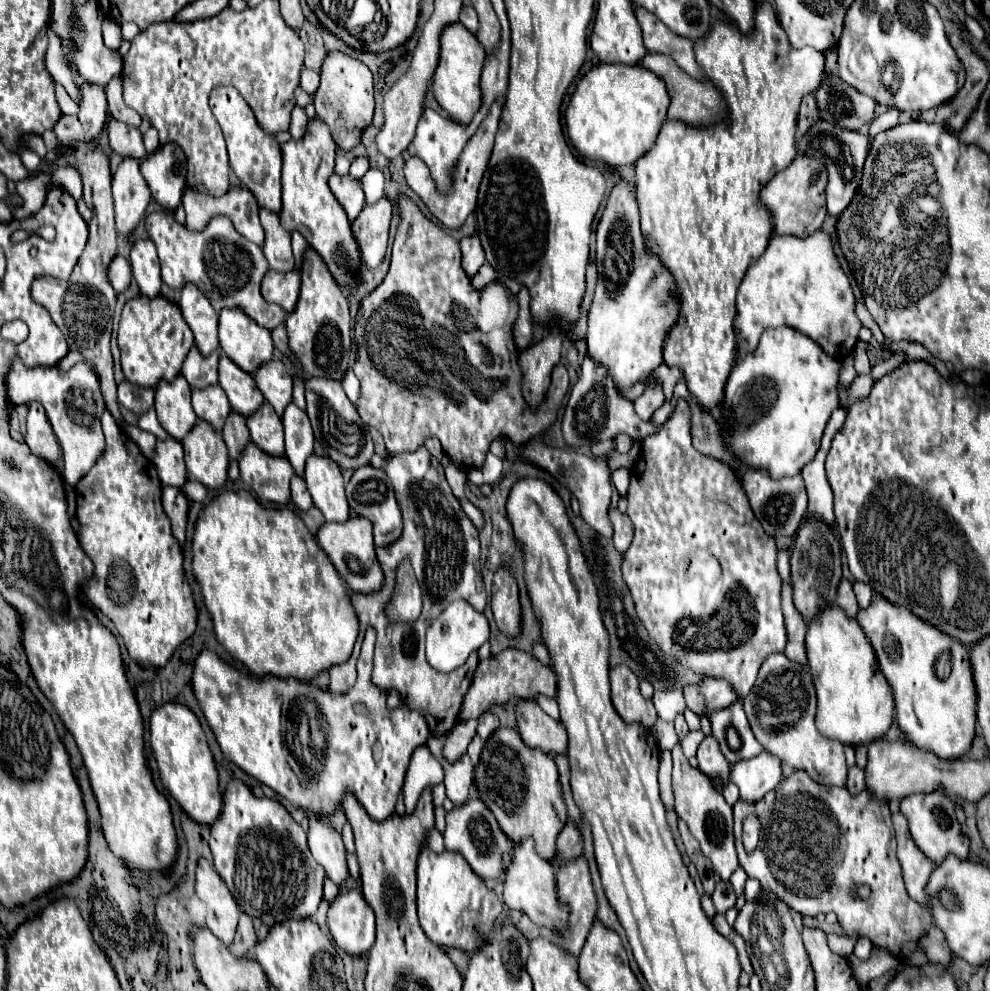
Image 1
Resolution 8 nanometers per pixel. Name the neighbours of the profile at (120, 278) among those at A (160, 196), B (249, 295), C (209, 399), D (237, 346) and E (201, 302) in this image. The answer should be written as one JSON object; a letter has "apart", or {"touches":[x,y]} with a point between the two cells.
{"A":"apart","B":"apart","C":"apart","D":"apart","E":"apart"}

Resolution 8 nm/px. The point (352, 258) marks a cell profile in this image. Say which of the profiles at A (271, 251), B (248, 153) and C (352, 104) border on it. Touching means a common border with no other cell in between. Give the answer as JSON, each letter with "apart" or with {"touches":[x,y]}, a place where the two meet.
{"A":{"touches":[283,225]},"B":{"touches":[280,179]},"C":{"touches":[329,132]}}

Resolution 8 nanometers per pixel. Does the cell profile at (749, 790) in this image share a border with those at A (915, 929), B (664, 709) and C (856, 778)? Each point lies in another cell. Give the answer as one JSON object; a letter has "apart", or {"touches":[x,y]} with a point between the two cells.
{"A":{"touches":[762,798]},"B":"apart","C":"apart"}

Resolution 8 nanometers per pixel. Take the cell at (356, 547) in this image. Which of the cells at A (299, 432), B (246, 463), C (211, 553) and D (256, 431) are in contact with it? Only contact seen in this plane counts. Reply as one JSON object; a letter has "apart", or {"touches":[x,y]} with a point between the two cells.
{"A":"apart","B":"apart","C":{"touches":[333,564]},"D":"apart"}

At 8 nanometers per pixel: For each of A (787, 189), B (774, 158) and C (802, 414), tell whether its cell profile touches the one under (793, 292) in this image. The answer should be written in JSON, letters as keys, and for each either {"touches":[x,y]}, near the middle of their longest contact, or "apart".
{"A":{"touches":[796,235]},"B":{"touches":[736,295]},"C":{"touches":[795,328]}}

